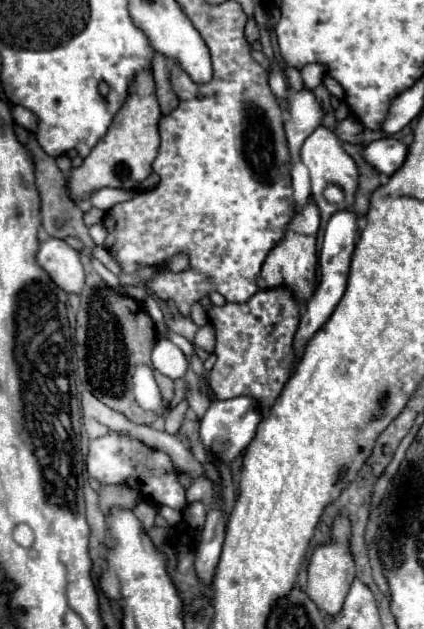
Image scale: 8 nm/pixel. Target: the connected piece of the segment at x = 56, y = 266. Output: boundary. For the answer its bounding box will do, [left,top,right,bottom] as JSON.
[37,239,85,293]

